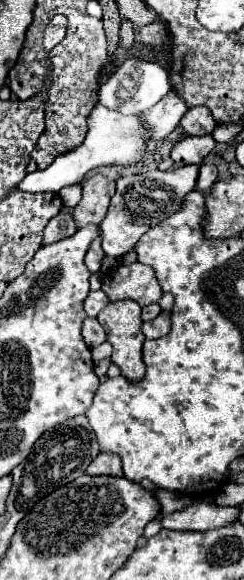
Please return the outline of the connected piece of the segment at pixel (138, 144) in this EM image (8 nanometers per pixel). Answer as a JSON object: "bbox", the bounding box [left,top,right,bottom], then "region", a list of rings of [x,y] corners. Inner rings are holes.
{"bbox":[18,104,154,192],"region":[[[96,104],[88,116],[88,134],[86,140],[74,150],[58,156],[46,170],[34,170],[26,174],[26,178],[18,184],[18,190],[24,192],[60,192],[66,186],[74,186],[84,182],[84,178],[100,168],[100,166],[136,166],[148,154],[154,152],[154,140],[144,126],[142,114],[120,114],[116,110],[108,110],[102,104]]]}

